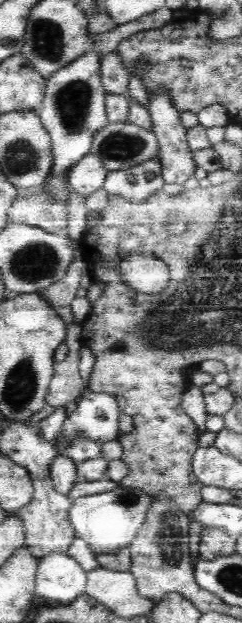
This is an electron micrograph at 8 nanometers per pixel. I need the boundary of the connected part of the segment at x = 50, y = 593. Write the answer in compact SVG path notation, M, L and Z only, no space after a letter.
M68 553L43 558L35 575L35 593L43 599L72 603L86 593L86 573Z

